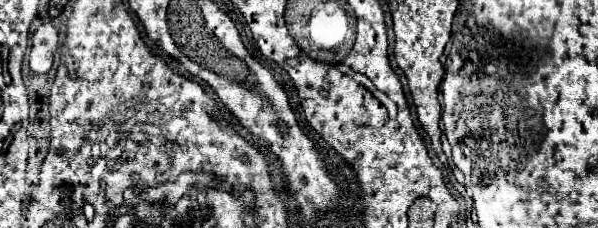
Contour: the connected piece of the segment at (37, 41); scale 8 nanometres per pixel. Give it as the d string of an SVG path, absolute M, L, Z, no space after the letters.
M50 23L40 25L32 35L32 49L28 57L30 69L34 73L48 73L54 61L56 47L58 47L58 31Z

